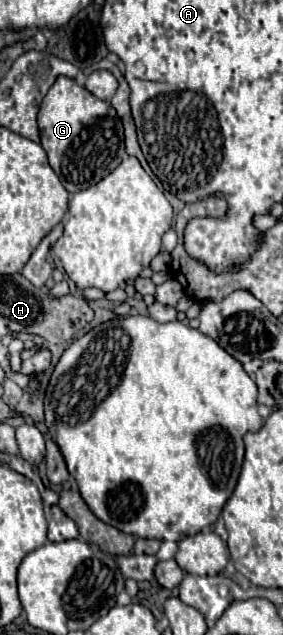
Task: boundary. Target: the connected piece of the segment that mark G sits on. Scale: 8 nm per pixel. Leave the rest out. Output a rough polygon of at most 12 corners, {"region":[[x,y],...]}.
{"region":[[59,77],[41,147],[69,193],[125,157],[111,103]]}

